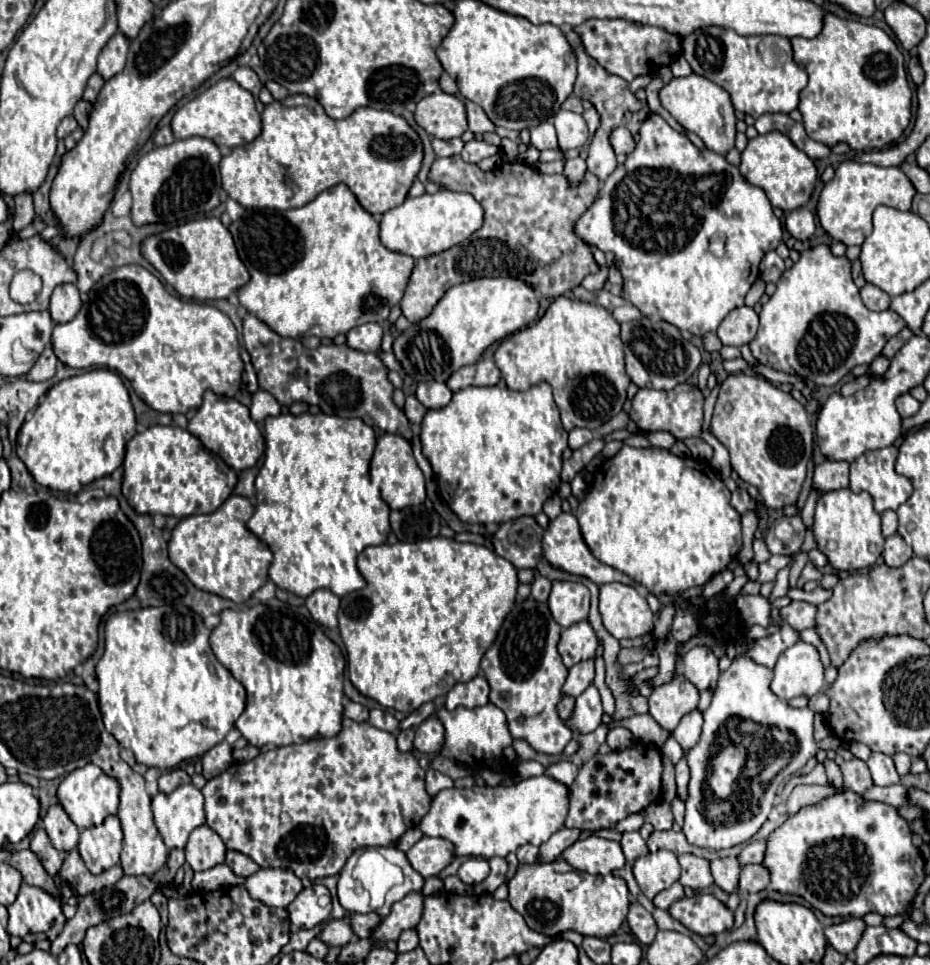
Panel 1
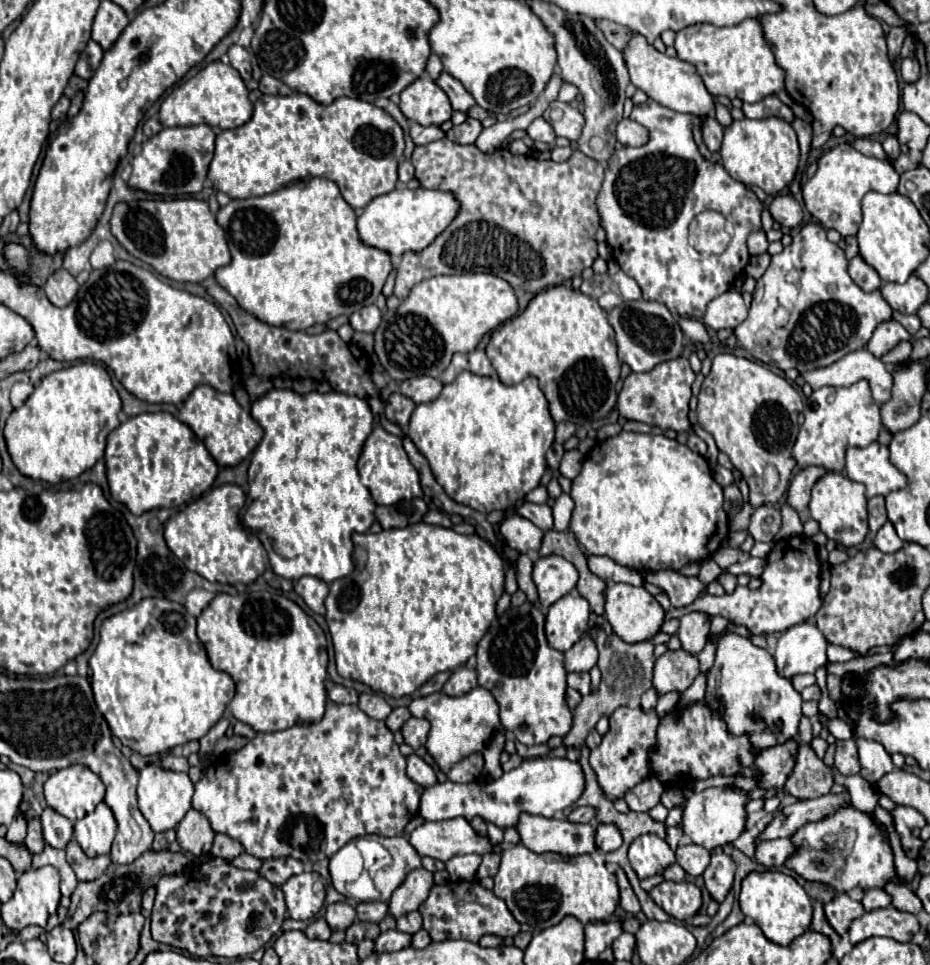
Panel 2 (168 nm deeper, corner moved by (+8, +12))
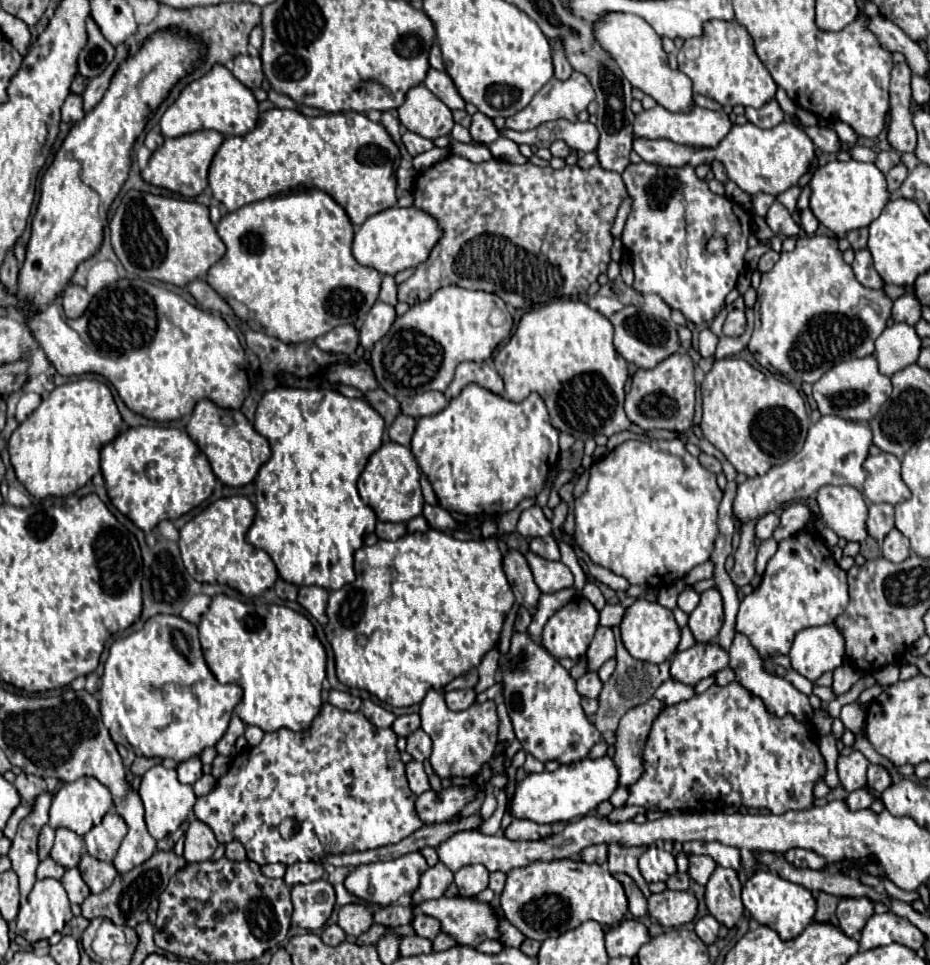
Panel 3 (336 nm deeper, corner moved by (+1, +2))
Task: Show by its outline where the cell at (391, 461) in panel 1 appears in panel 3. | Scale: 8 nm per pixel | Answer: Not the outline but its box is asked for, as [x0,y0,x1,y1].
[359,443,423,521]

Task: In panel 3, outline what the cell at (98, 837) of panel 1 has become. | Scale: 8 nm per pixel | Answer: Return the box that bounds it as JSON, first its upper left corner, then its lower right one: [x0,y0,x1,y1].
[83,811,127,861]

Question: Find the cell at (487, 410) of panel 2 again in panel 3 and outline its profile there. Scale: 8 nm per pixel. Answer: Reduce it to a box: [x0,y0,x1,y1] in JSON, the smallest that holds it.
[411,383,559,515]

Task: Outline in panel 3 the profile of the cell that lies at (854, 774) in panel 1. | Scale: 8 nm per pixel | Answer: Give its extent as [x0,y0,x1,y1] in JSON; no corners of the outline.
[837,751,869,791]

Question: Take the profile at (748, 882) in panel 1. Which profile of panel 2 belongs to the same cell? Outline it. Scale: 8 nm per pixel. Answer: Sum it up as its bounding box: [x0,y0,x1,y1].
[756,837,796,867]

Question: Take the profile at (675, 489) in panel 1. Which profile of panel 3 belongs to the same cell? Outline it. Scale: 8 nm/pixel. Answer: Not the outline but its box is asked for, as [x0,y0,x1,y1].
[575,439,723,589]

